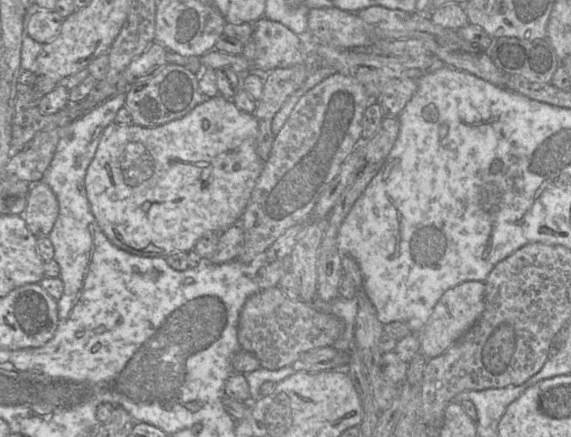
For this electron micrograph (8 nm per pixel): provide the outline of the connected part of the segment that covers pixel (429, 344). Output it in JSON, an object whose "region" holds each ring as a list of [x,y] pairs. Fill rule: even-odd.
{"region":[[[464,281],[445,291],[420,332],[420,352],[428,359],[435,358],[444,353],[471,329],[480,318],[484,308],[485,283],[482,281]]]}

